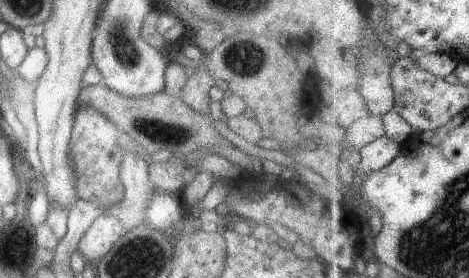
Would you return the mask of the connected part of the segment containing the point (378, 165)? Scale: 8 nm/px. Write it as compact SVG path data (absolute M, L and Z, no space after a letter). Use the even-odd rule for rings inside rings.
M388 135L379 137L362 149L361 165L359 171L364 173L378 172L389 165L401 151L402 145L389 139Z

